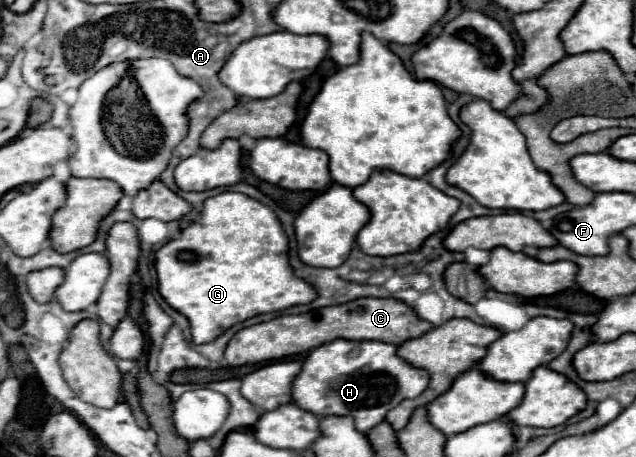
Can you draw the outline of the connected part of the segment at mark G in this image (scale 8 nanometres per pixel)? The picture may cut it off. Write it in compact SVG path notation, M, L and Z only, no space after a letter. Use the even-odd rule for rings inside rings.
M222 192L222 194L216 194L212 198L208 198L204 202L204 210L202 210L202 216L198 222L190 224L186 230L182 230L182 234L174 240L170 240L168 244L164 244L158 252L156 252L156 270L158 270L158 290L160 294L166 298L166 302L176 308L178 312L182 312L188 320L190 320L190 330L192 330L192 340L194 344L202 344L202 342L212 342L214 338L218 338L218 334L222 334L222 330L228 330L230 326L238 324L238 322L244 322L248 318L254 318L258 314L268 314L268 312L282 312L286 308L292 308L292 306L298 306L298 304L310 304L318 292L312 284L308 284L306 280L294 276L292 272L292 266L288 262L288 238L284 234L284 228L278 220L278 216L274 214L272 208L268 208L266 204L246 196L246 194L236 194L236 192Z

